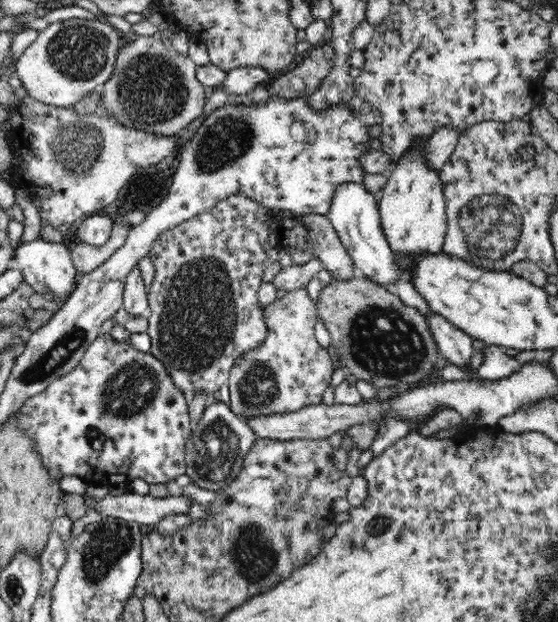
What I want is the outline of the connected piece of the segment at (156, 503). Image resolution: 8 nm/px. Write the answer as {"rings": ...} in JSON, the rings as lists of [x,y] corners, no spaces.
{"rings":[[[130,491],[112,496],[108,494],[101,500],[94,500],[85,496],[87,507],[96,509],[99,513],[118,517],[129,522],[141,524],[145,529],[154,527],[160,523],[167,515],[180,514],[189,515],[194,499],[187,495],[178,497],[167,495],[165,497],[153,497],[150,493],[146,495]]]}

